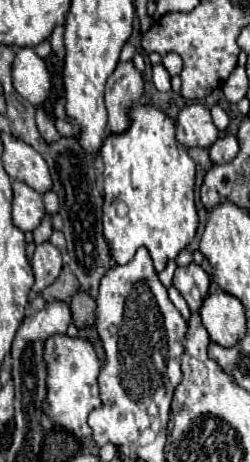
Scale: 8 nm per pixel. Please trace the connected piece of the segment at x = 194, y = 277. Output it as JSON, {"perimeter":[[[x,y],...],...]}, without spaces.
{"perimeter":[[[190,263],[188,267],[176,267],[174,287],[186,299],[190,311],[198,313],[202,301],[210,293],[210,275],[196,263]]]}

